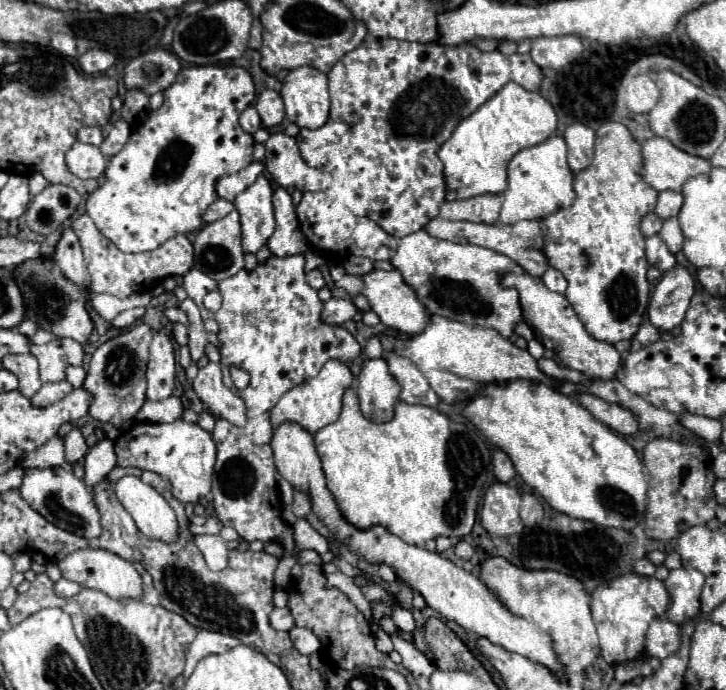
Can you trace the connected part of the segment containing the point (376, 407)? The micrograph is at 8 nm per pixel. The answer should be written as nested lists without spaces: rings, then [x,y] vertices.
[[[365,359],[359,373],[357,395],[361,403],[361,413],[375,421],[383,423],[393,417],[393,405],[399,399],[399,383],[389,373],[387,361],[381,359]]]

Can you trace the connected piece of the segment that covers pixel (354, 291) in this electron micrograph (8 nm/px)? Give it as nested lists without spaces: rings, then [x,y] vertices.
[[[345,275],[341,281],[337,281],[337,285],[341,289],[345,289],[347,293],[351,295],[359,295],[363,291],[363,285],[361,285],[361,279],[357,275]]]

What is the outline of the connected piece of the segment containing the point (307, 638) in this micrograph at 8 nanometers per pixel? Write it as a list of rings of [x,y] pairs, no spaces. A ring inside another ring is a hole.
[[[293,627],[293,629],[289,631],[289,635],[291,635],[291,641],[293,641],[295,649],[297,649],[299,653],[303,653],[303,655],[317,653],[317,651],[319,651],[319,647],[321,647],[319,639],[317,639],[317,637],[315,637],[315,635],[313,635],[309,629]]]

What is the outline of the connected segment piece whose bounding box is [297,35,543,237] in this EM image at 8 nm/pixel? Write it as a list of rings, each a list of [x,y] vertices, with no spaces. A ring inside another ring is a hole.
[[[371,35],[357,49],[345,53],[327,73],[327,77],[331,93],[331,113],[323,127],[315,131],[299,131],[297,145],[301,157],[309,167],[329,173],[343,189],[353,191],[353,199],[357,199],[357,205],[351,205],[353,213],[373,219],[393,237],[405,237],[427,225],[437,215],[439,205],[445,201],[443,163],[437,157],[437,151],[449,139],[453,127],[463,119],[463,109],[473,109],[469,101],[481,101],[479,105],[483,105],[483,101],[495,95],[511,79],[523,79],[523,87],[527,91],[539,91],[543,79],[541,69],[529,55],[515,57],[513,63],[499,51],[479,51],[475,45],[469,43],[449,47],[437,43],[409,43],[389,37],[377,39]],[[443,79],[461,79],[461,89],[445,83]]]

